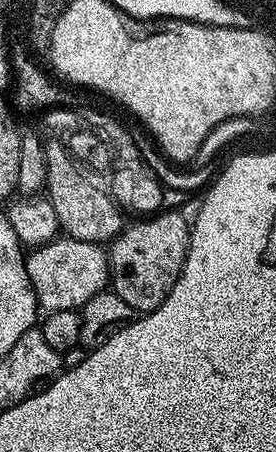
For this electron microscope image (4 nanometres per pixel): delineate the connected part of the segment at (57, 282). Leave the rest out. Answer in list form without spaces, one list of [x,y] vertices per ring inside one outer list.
[[[59,237],[43,247],[33,248],[26,255],[26,272],[38,306],[43,312],[72,309],[77,311],[96,293],[107,290],[110,278],[110,257],[105,246]]]

